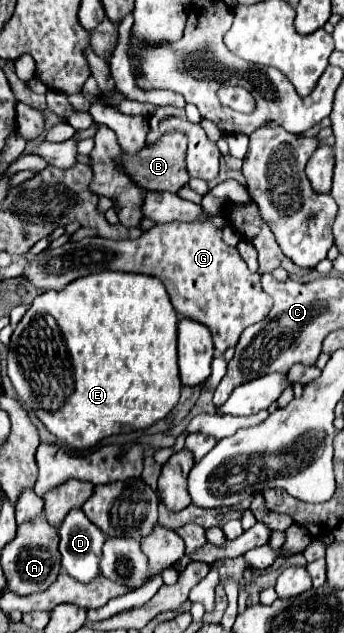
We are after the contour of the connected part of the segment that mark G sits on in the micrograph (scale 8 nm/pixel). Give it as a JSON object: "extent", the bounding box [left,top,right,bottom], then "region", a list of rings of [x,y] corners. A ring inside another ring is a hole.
{"extent":[24,221,272,353],"region":[[[172,221],[172,223],[164,223],[164,225],[154,225],[152,229],[146,229],[138,239],[114,241],[114,239],[104,239],[104,237],[86,237],[78,243],[66,243],[58,249],[50,249],[50,251],[36,255],[24,269],[24,275],[26,275],[28,283],[46,291],[46,289],[66,287],[66,283],[70,283],[72,279],[78,279],[78,277],[84,277],[90,273],[98,273],[98,271],[106,271],[106,269],[144,273],[144,275],[158,277],[164,283],[176,313],[180,317],[188,317],[188,319],[196,319],[196,321],[204,323],[212,331],[214,347],[220,353],[224,353],[230,347],[236,347],[242,331],[246,327],[258,323],[260,319],[264,319],[272,307],[272,297],[260,287],[260,275],[252,273],[248,269],[248,265],[240,257],[238,249],[230,247],[222,241],[222,231],[218,227],[210,227],[208,223],[198,223],[198,221],[196,223]]]}

